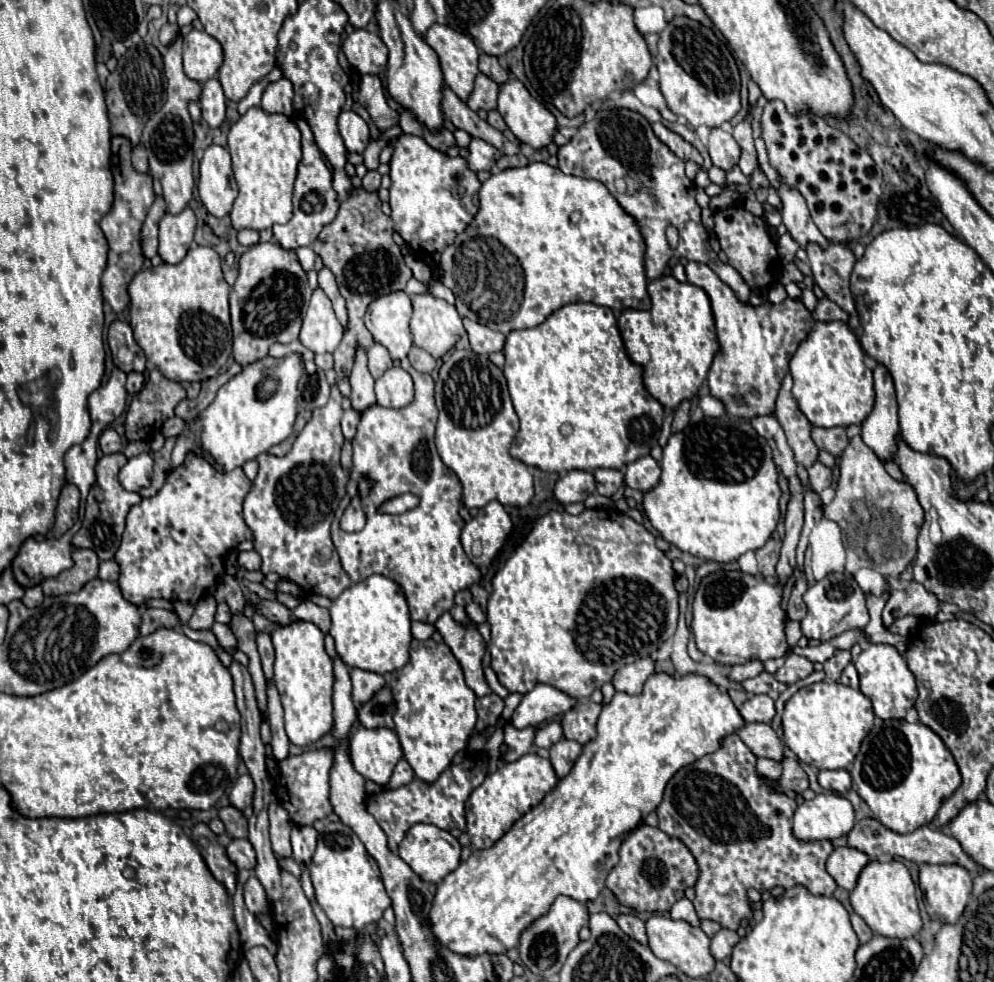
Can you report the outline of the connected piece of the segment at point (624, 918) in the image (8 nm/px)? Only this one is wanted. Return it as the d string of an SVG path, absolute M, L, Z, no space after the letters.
M628 913L628 915L618 915L618 917L616 917L616 923L618 923L620 929L622 929L624 933L628 933L632 939L640 941L642 945L648 943L646 933L644 933L644 921L642 921L640 917L630 915L630 913Z

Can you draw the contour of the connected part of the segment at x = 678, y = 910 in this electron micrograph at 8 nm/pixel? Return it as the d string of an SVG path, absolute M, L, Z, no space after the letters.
M686 897L680 899L680 901L676 901L676 903L672 905L672 909L670 909L670 917L672 917L672 919L688 921L690 925L700 925L700 919L698 919L698 915L696 915L696 911L694 911L692 901L688 901Z

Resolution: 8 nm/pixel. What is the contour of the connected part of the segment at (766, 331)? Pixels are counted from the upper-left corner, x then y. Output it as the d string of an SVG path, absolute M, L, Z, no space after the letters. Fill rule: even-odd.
M690 261L686 265L686 277L692 285L702 287L712 301L720 351L716 353L714 363L708 371L710 395L724 403L726 415L744 419L772 415L778 389L788 373L788 361L816 323L812 313L800 299L790 297L778 305L770 301L762 303L760 307L742 303L736 293L726 283L722 283L706 263Z

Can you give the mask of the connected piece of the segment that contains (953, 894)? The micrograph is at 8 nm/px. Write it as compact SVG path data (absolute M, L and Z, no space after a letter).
M922 863L918 883L924 893L928 915L940 923L958 921L972 895L972 875L956 863Z

